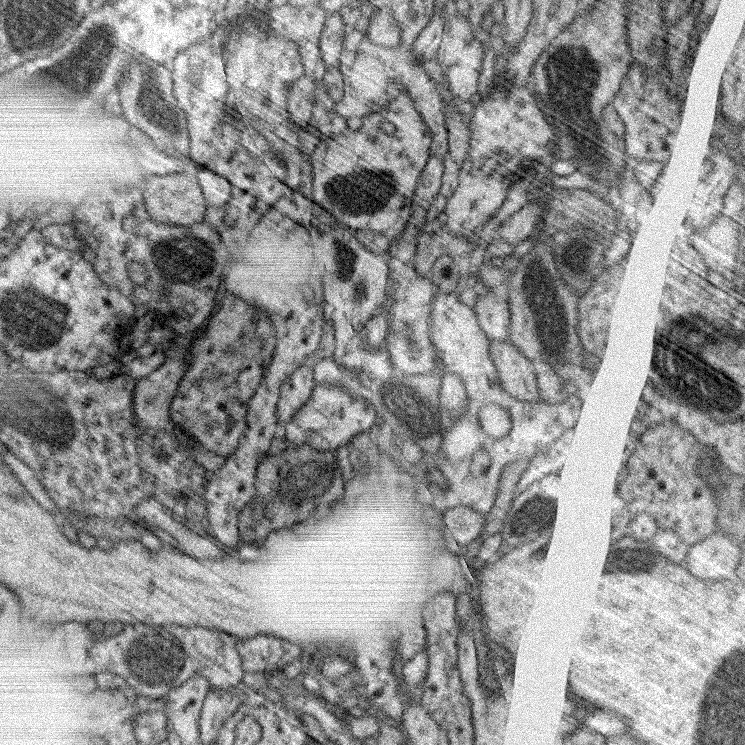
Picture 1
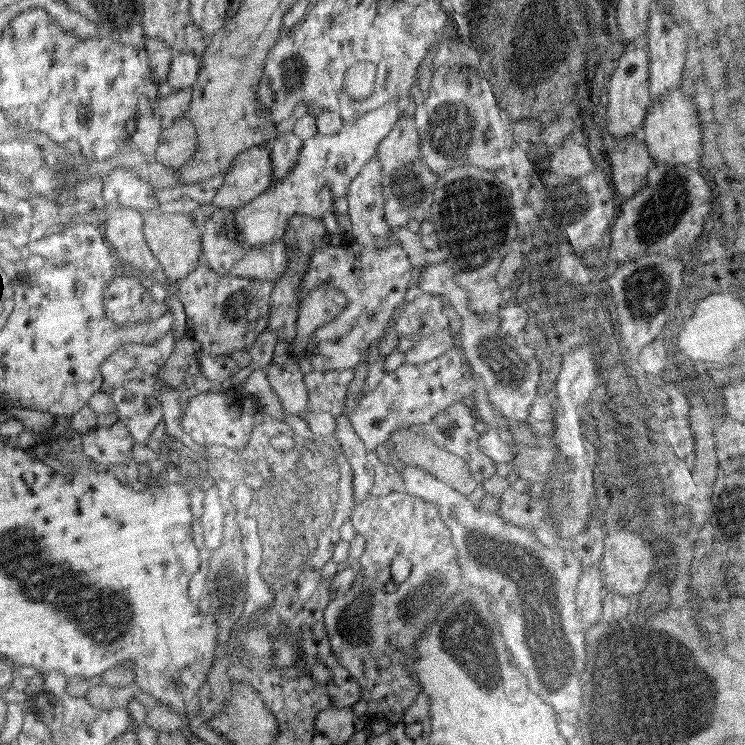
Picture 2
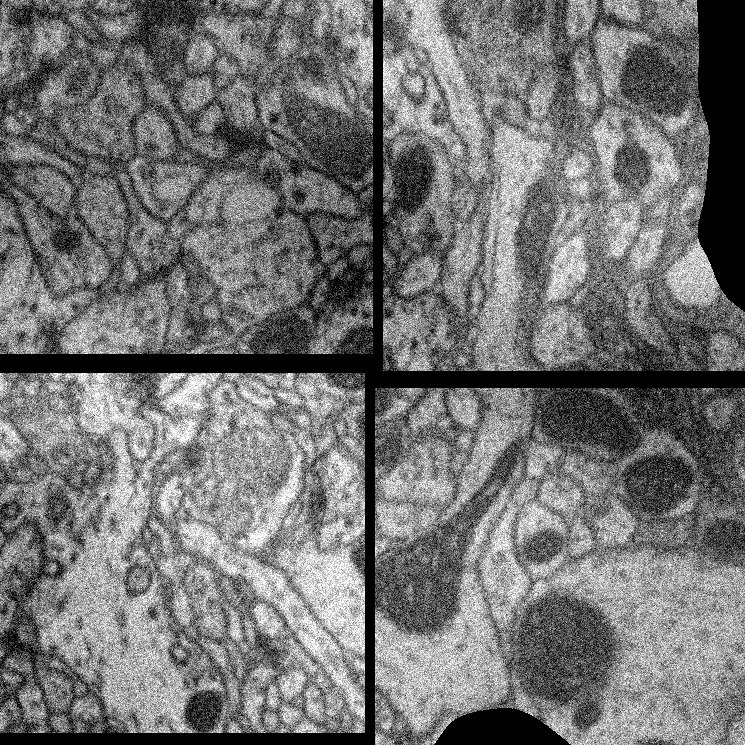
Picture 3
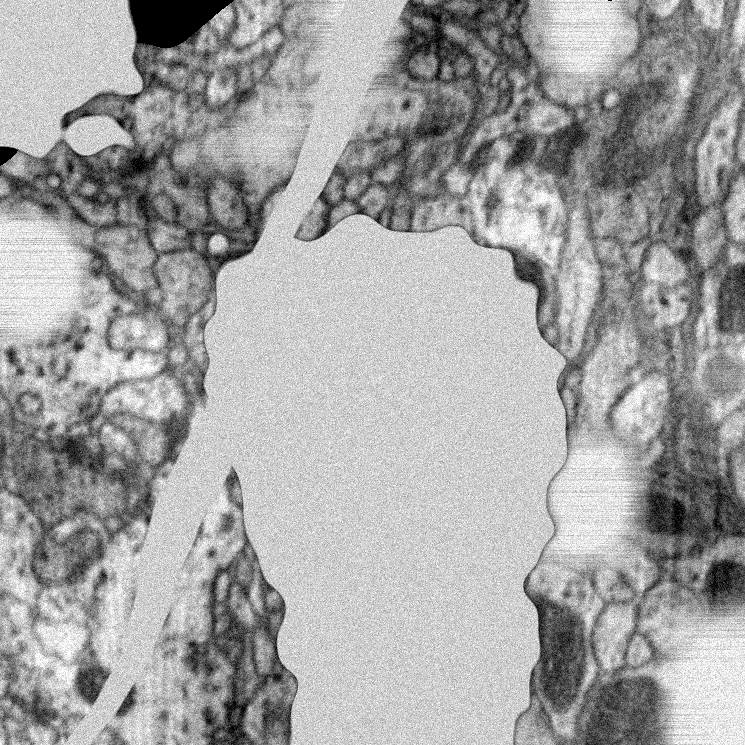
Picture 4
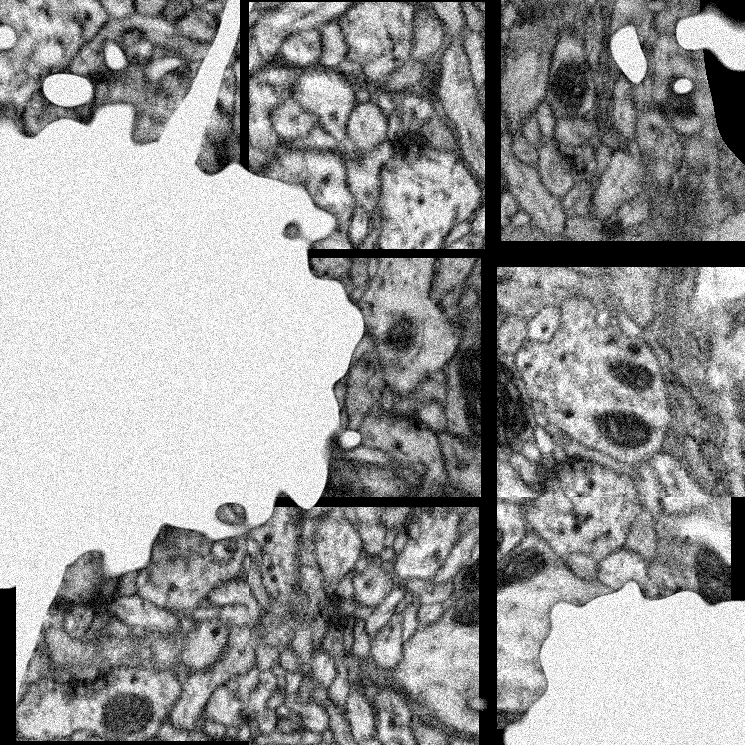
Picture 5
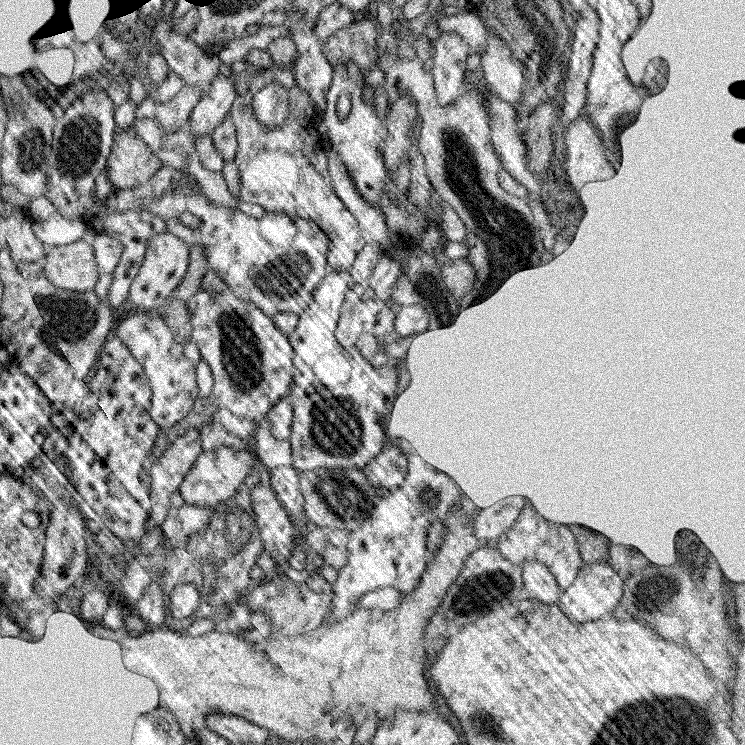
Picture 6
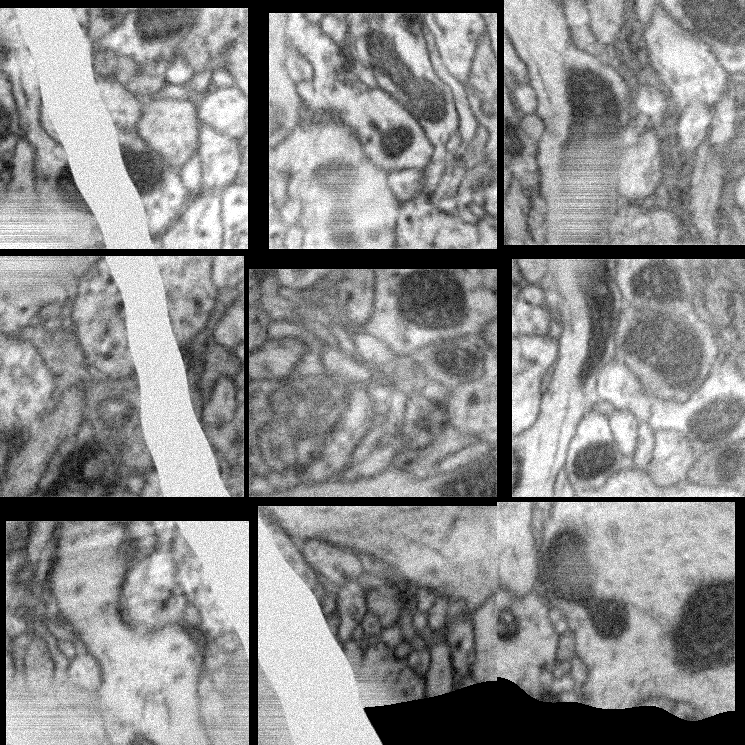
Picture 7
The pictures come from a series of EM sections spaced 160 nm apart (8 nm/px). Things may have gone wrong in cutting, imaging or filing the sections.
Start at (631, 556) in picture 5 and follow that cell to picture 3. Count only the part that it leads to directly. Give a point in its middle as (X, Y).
(614, 523)

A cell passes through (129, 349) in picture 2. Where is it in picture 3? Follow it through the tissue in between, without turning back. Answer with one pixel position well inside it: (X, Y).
(116, 349)

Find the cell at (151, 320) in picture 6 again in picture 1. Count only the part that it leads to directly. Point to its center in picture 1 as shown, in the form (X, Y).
(301, 324)

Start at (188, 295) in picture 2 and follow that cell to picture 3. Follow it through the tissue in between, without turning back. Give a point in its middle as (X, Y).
(149, 240)

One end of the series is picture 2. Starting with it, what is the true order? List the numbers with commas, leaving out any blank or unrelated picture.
2, 4, 3, 7, 6, 1, 5

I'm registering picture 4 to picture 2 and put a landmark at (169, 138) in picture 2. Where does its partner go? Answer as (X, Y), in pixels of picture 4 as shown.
(189, 179)

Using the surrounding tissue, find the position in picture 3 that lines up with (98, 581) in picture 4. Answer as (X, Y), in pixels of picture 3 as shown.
(63, 526)

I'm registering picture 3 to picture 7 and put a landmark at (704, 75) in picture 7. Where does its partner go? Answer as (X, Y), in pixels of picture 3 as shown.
(650, 140)

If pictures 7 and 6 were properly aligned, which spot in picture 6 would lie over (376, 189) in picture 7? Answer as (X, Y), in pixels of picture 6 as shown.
(267, 324)

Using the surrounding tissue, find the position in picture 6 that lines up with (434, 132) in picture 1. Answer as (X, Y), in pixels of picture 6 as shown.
(342, 216)

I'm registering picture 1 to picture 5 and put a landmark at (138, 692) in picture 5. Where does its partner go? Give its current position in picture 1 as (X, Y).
(168, 638)

